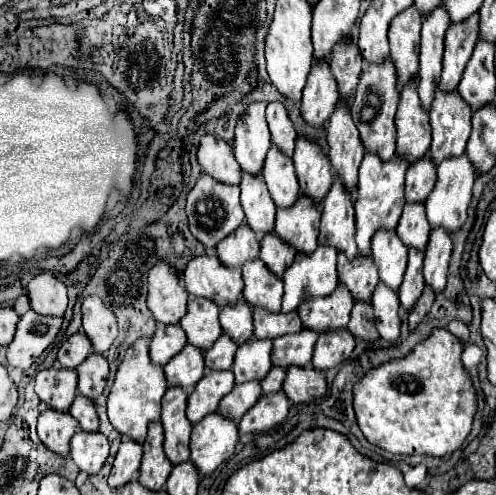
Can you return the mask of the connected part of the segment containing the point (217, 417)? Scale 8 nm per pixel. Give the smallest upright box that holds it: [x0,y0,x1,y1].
[191,412,237,476]

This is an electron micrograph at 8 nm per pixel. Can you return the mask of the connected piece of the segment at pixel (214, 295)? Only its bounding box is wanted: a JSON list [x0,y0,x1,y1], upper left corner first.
[183,254,243,308]

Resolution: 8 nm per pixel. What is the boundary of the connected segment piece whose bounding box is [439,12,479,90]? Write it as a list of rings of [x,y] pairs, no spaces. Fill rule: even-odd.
[[[471,14],[467,22],[459,22],[447,28],[445,34],[445,54],[443,54],[443,74],[439,88],[457,90],[457,84],[463,76],[465,64],[471,58],[471,52],[479,40],[479,14]]]

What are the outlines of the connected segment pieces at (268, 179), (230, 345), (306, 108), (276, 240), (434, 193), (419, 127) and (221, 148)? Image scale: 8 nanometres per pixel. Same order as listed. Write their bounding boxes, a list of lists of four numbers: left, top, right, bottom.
[[261,146,299,208],[205,334,235,370],[303,62,339,126],[259,230,295,276],[425,154,475,234],[397,78,431,162],[197,132,241,184]]

